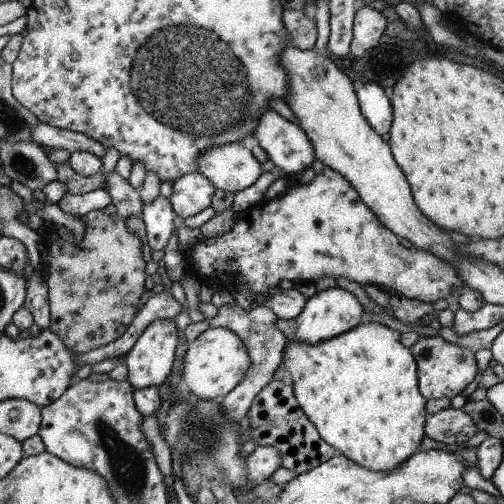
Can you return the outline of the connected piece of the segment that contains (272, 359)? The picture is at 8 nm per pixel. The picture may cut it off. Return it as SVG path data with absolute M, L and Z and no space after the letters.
M235 300L218 308L216 316L208 320L210 327L232 329L244 341L251 356L250 368L241 380L241 383L224 398L221 398L219 402L225 410L225 415L229 416L231 422L238 421L240 423L246 418L249 408L258 396L258 393L269 382L274 380L275 372L283 363L283 346L286 336L275 327L276 319L278 319L277 316L261 303L246 309L240 307Z

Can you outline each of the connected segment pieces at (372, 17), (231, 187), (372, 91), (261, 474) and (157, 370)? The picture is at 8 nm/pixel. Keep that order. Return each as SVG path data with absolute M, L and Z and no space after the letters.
M362 5L355 11L351 54L359 59L368 50L376 48L385 28L386 18L382 13L370 6Z
M238 141L202 151L195 165L198 173L224 192L244 190L264 173L253 152Z
M362 84L356 89L360 110L365 121L382 136L391 129L393 108L391 100L378 84Z
M264 445L256 447L246 460L249 470L249 480L246 486L248 488L268 477L272 477L274 472L281 467L282 455L276 447Z
M154 319L140 334L133 347L127 352L126 366L129 370L129 381L134 389L142 387L163 387L169 378L174 362L178 337L178 326L174 319Z

